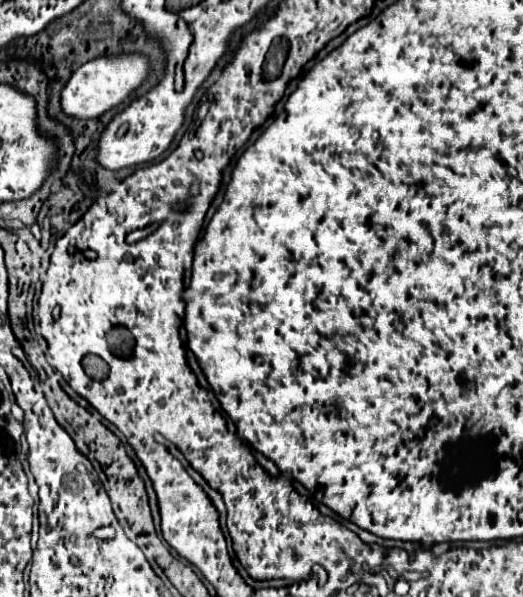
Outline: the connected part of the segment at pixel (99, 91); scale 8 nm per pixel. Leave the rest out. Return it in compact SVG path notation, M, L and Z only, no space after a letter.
M123 53L115 57L97 57L81 65L61 91L61 111L77 119L97 119L111 107L119 105L135 87L139 87L149 73L149 63L139 53Z

